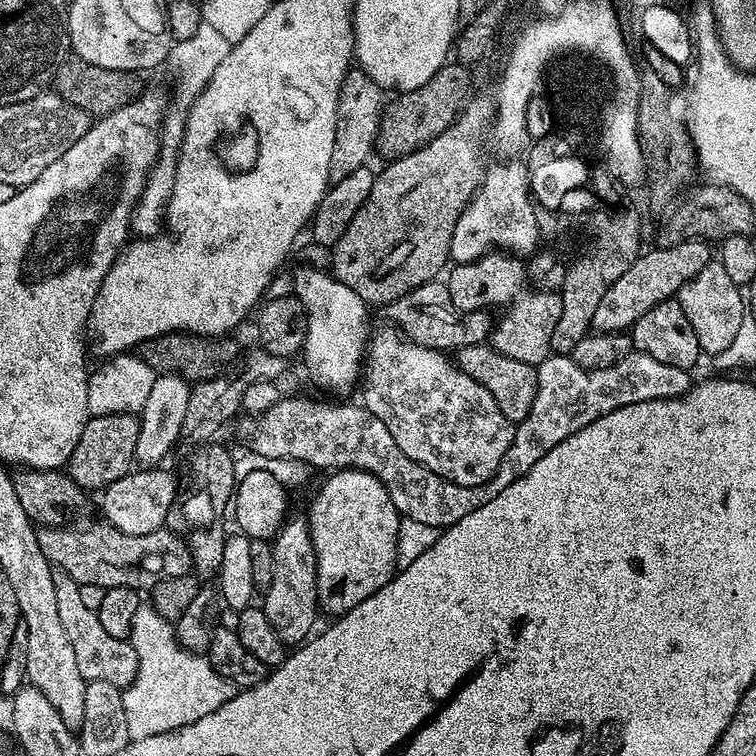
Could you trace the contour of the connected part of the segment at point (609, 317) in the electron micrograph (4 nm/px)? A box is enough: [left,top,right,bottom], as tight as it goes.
[592,238,713,332]

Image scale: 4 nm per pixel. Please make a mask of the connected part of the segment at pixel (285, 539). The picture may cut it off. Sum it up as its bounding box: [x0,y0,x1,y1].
[262,519,318,646]

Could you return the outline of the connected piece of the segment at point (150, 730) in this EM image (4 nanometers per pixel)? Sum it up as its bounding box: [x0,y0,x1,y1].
[122,606,234,740]

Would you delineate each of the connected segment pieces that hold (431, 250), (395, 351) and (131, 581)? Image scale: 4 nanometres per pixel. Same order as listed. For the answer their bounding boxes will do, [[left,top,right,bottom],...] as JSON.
[[330,92,496,306],[362,327,516,486],[37,522,193,590]]

